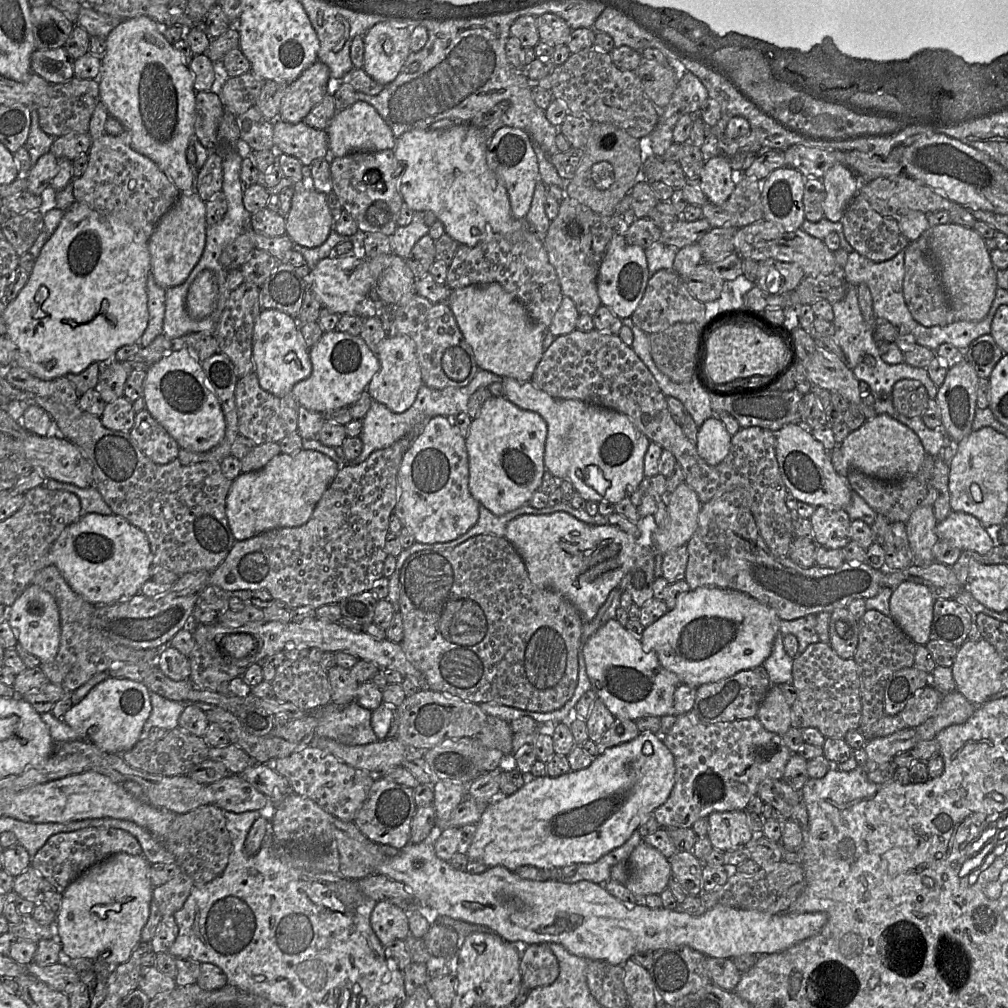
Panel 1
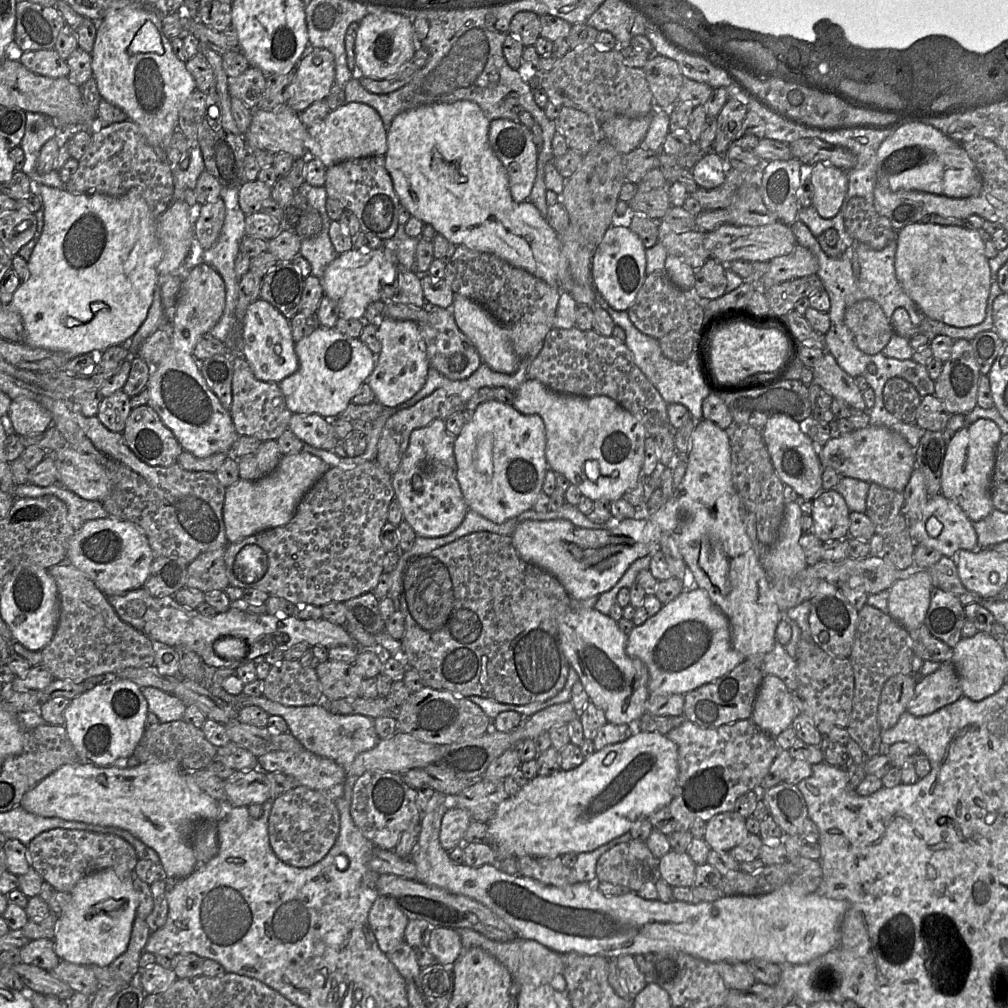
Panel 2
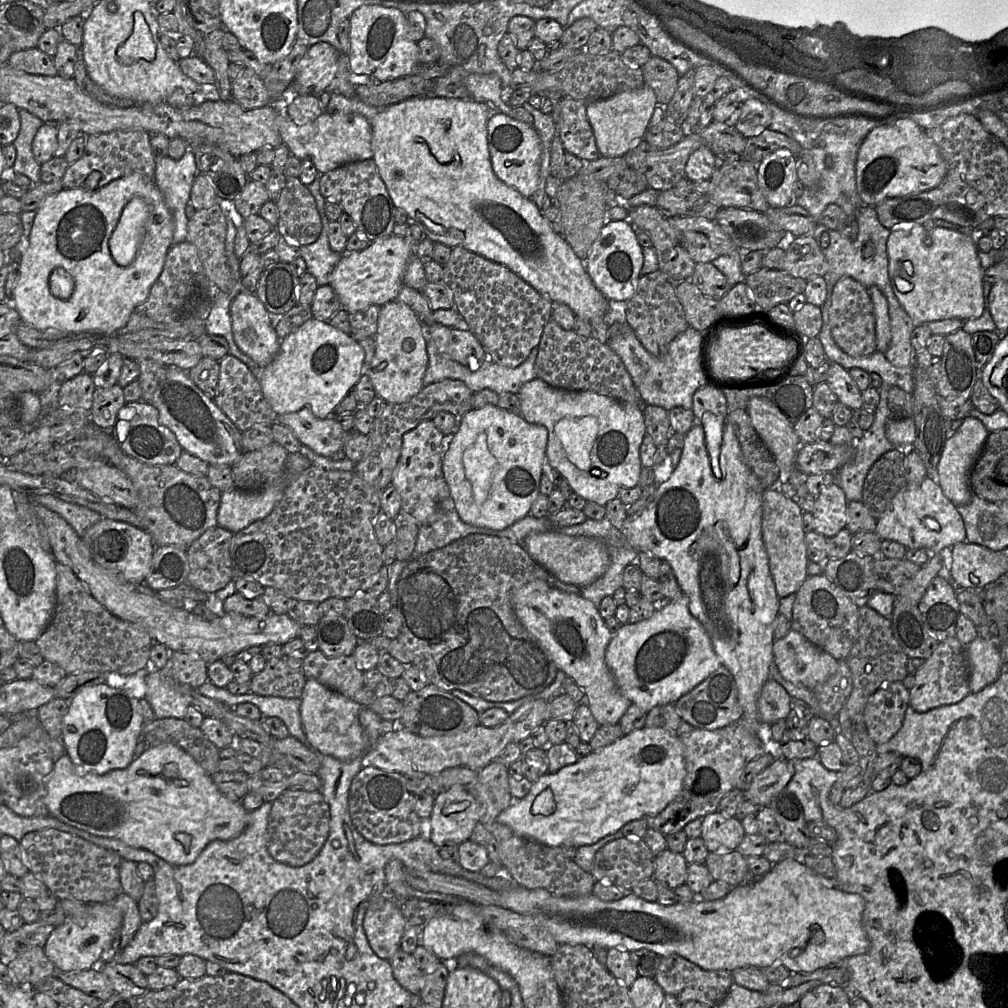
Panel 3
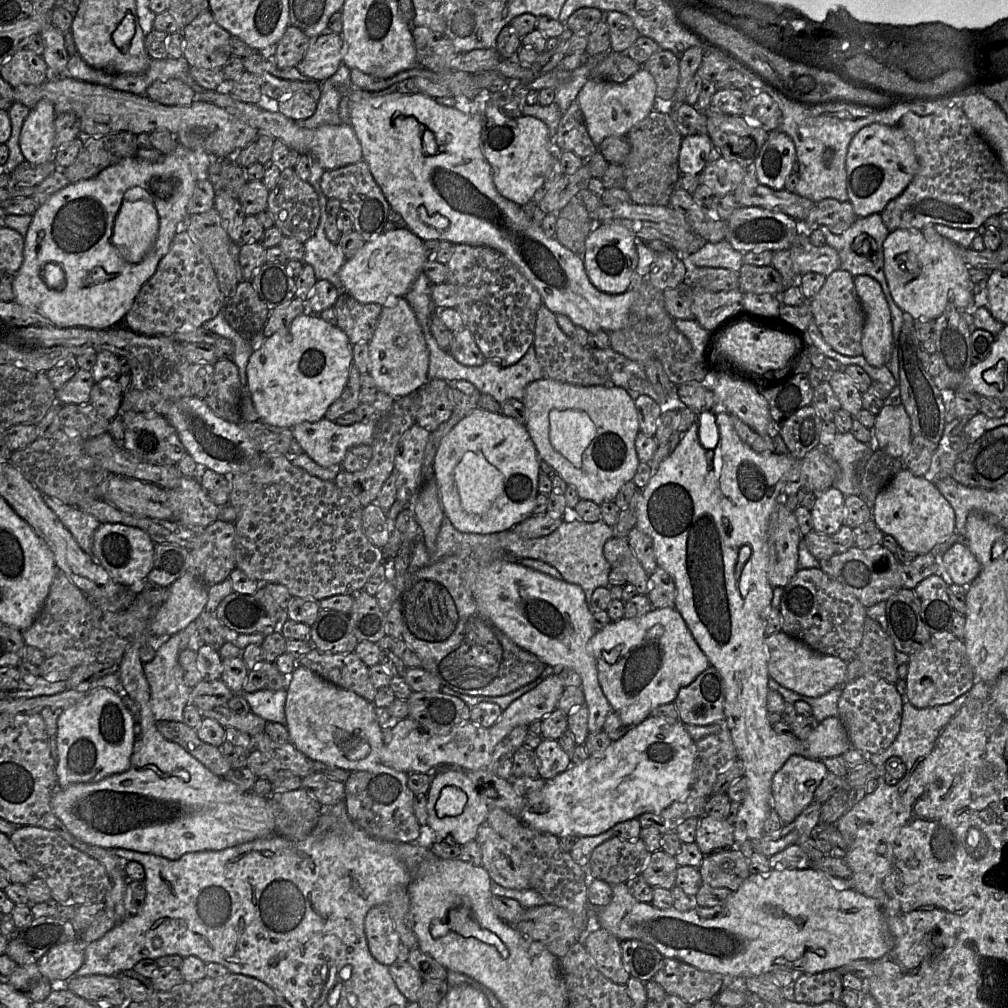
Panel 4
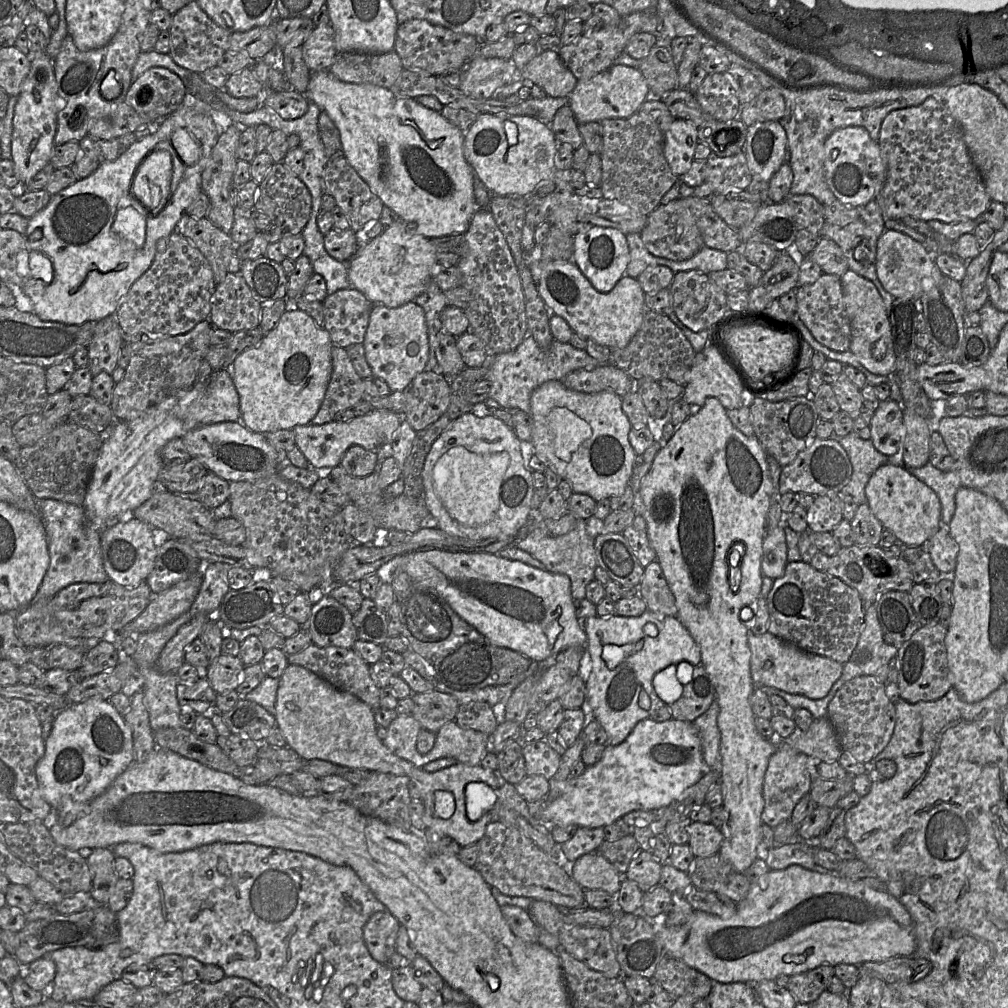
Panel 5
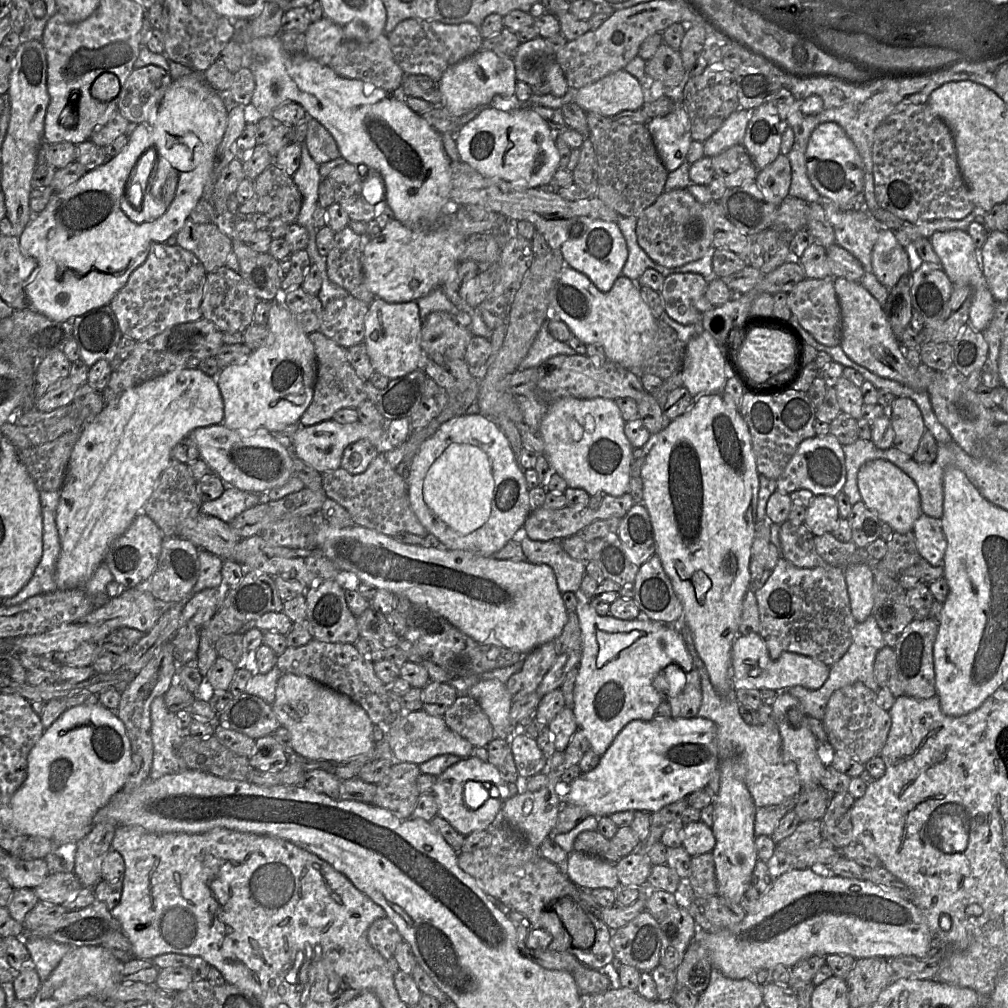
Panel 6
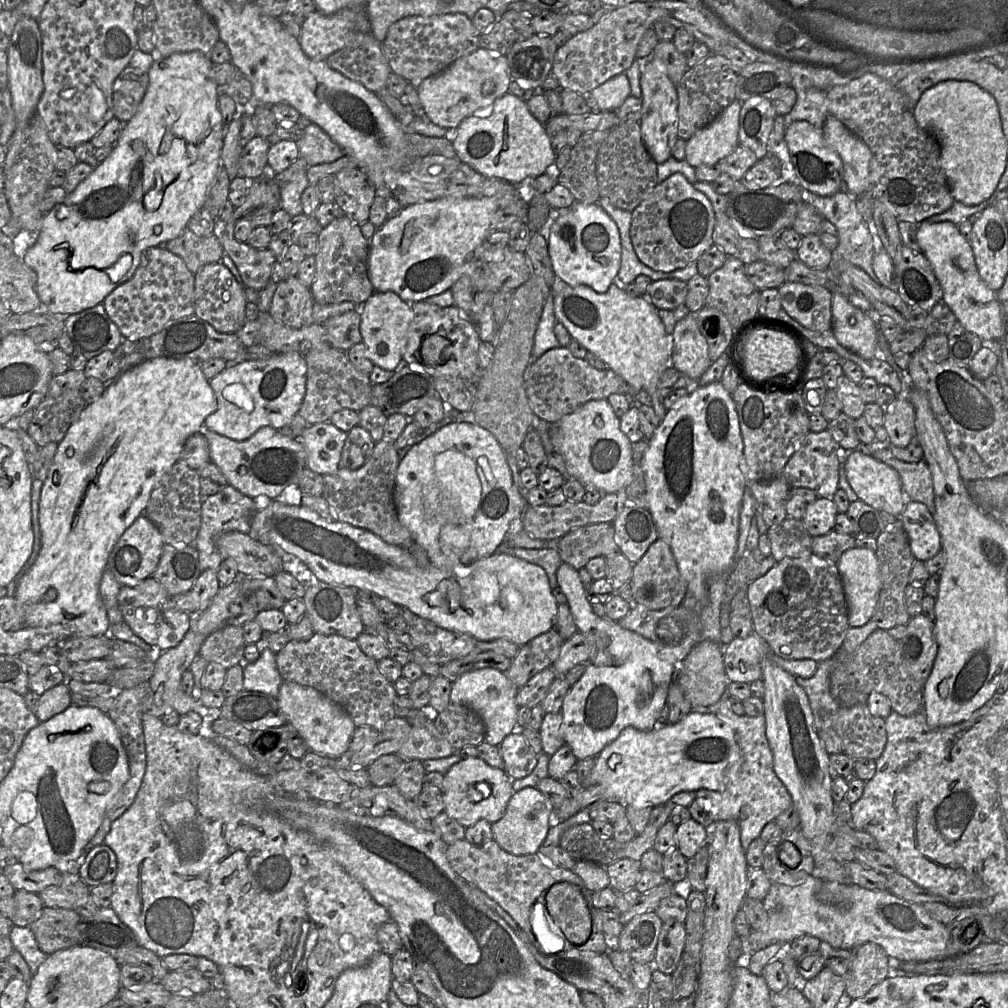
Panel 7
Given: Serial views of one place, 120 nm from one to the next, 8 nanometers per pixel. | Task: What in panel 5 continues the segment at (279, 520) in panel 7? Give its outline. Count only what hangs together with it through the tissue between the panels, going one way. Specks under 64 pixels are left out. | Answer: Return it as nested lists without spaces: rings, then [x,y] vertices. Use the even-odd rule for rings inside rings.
[[[430,548],[396,557],[399,557],[397,573],[405,572],[409,576],[413,590],[431,591],[440,596],[494,646],[509,648],[532,662],[543,663],[543,669],[555,664],[555,656],[569,647],[586,648],[587,635],[582,621],[576,616],[571,581],[564,574],[541,570],[494,553],[450,552]]]

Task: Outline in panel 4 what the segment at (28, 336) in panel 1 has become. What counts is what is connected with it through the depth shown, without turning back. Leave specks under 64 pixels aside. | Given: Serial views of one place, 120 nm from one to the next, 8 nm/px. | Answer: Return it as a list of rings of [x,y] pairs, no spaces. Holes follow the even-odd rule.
[[[178,144],[172,153],[162,156],[157,162],[150,162],[137,156],[125,158],[107,167],[93,178],[69,183],[52,194],[34,212],[24,236],[24,261],[13,280],[15,302],[59,328],[109,329],[124,326],[123,320],[139,290],[154,275],[159,262],[169,252],[174,236],[183,227],[188,217],[188,203],[196,184],[195,175],[187,161],[189,153],[195,153],[195,151]],[[157,179],[172,182],[173,191],[168,197],[157,197],[151,192],[151,184]],[[134,187],[140,187],[151,194],[159,217],[159,226],[157,236],[148,253],[140,262],[131,264],[122,257],[117,247],[111,242],[111,237],[124,196],[129,189]],[[48,263],[58,264],[63,269],[65,278],[61,289],[48,287],[43,281],[42,271]]]

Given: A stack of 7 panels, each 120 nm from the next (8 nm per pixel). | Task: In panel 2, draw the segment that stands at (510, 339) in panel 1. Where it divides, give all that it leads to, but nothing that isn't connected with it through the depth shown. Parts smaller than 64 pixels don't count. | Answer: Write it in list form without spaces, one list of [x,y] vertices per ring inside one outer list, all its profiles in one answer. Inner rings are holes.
[[[454,294],[451,310],[456,325],[472,341],[484,364],[505,374],[513,374],[517,370],[521,359],[514,353],[506,330],[482,305]]]

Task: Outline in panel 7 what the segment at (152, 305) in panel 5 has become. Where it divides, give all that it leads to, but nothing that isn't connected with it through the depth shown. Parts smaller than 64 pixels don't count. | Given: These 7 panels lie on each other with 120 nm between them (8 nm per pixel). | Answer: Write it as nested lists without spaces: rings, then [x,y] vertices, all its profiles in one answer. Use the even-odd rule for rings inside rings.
[[[162,246],[150,247],[143,251],[140,266],[133,277],[116,287],[102,304],[109,318],[119,328],[123,339],[140,341],[160,332],[172,321],[194,315],[194,281],[195,275],[179,256]]]

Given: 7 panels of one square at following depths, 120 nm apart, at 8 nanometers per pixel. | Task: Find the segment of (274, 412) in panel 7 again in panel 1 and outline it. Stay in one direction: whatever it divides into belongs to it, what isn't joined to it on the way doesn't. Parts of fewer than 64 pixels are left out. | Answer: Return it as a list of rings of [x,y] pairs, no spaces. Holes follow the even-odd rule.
[[[336,330],[325,332],[320,340],[309,348],[309,357],[312,364],[311,375],[296,383],[291,394],[300,406],[318,413],[348,408],[367,389],[380,368],[378,356],[373,354],[360,336]]]

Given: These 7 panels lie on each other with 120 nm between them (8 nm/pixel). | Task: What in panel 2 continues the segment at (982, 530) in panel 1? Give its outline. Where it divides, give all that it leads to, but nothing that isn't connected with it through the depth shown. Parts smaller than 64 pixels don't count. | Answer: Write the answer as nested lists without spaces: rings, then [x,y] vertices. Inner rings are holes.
[[[941,493],[929,497],[919,518],[910,522],[909,533],[916,545],[931,547],[945,557],[955,557],[962,549],[978,549],[973,522],[957,503]],[[930,517],[935,517],[942,524],[937,536],[930,536],[926,531],[926,522]]]

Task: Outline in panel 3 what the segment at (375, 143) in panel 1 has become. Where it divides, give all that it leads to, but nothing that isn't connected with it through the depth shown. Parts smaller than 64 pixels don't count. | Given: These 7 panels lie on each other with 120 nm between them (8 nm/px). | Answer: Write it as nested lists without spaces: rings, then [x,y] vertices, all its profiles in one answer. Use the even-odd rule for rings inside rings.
[[[322,113],[316,120],[299,124],[285,114],[276,118],[283,144],[301,160],[311,160],[319,174],[325,174],[344,164],[373,158],[372,127],[362,115],[353,113]]]

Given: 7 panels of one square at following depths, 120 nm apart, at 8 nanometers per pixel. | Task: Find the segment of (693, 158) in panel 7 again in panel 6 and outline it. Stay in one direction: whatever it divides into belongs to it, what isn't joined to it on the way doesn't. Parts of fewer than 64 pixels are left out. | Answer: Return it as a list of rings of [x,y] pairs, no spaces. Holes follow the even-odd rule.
[[[736,109],[708,139],[703,142],[704,156],[712,158],[736,144],[743,143],[752,111]]]

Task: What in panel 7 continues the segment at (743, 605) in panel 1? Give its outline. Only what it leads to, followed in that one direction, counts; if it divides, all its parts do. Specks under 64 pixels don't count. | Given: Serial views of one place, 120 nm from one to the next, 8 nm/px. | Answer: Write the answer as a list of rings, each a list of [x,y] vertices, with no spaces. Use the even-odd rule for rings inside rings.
[[[562,563],[556,578],[578,631],[590,642],[588,665],[563,700],[561,735],[577,760],[596,758],[626,727],[650,731],[658,726],[657,719],[667,702],[669,688],[673,681],[677,682],[679,665],[662,659],[650,640],[622,628],[617,621],[594,614],[578,570]],[[639,694],[643,699],[638,698]]]

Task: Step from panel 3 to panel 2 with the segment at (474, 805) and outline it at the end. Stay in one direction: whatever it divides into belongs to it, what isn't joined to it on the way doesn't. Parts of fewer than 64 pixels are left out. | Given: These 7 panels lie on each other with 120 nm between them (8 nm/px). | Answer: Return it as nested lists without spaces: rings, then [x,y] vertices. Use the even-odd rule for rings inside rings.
[[[450,805],[441,821],[441,846],[449,852],[456,846],[463,845],[464,834],[471,822],[472,819],[466,810]]]

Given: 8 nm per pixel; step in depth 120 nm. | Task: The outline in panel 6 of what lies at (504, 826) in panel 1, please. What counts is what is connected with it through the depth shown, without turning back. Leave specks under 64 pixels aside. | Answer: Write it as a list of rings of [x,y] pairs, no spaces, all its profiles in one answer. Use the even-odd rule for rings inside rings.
[[[654,718],[651,721],[633,720],[616,736],[601,756],[595,769],[582,773],[565,789],[564,802],[585,808],[597,818],[622,811],[654,813],[663,807],[686,799],[691,793],[704,789],[718,766],[716,743],[717,726],[706,718]]]

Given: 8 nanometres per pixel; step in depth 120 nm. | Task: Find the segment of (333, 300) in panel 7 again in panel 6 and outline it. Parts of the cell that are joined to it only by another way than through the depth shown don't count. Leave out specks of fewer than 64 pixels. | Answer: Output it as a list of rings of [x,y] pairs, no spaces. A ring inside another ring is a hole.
[[[347,226],[335,233],[333,247],[326,256],[329,279],[367,304],[376,298],[365,283],[362,265],[369,239],[368,235],[357,234]]]

